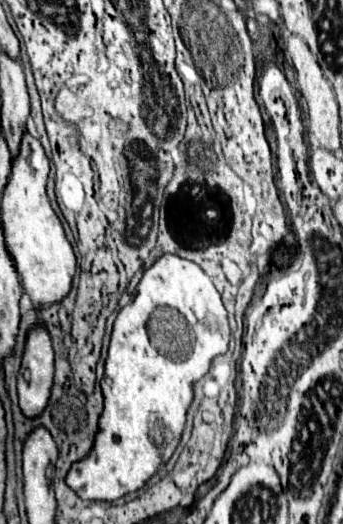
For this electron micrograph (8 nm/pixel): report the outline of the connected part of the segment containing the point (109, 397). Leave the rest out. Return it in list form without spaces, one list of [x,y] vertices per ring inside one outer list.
[[[167,253],[145,269],[133,301],[117,313],[113,323],[111,343],[105,359],[105,375],[101,379],[103,411],[93,449],[89,451],[89,457],[83,457],[71,465],[67,485],[81,499],[89,501],[115,501],[141,489],[145,481],[153,477],[159,465],[173,455],[185,427],[187,409],[193,401],[191,385],[209,371],[211,361],[217,355],[227,351],[229,339],[231,333],[227,311],[213,281],[197,263]]]

